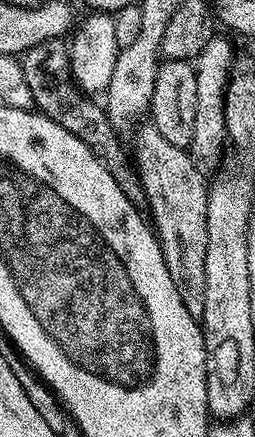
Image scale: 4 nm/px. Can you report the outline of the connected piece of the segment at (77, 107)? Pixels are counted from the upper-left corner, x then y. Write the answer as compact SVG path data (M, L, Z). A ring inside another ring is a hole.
M63 39L42 42L38 46L23 52L19 61L22 66L22 75L26 77L26 83L30 85L30 94L34 94L35 107L54 122L58 122L58 126L62 126L78 138L82 138L82 142L86 142L93 150L102 154L105 161L112 162L112 159L116 156L116 144L112 141L112 136L114 137L112 123L103 103L95 104L92 101L95 99L78 91L72 79L72 54L69 45Z

